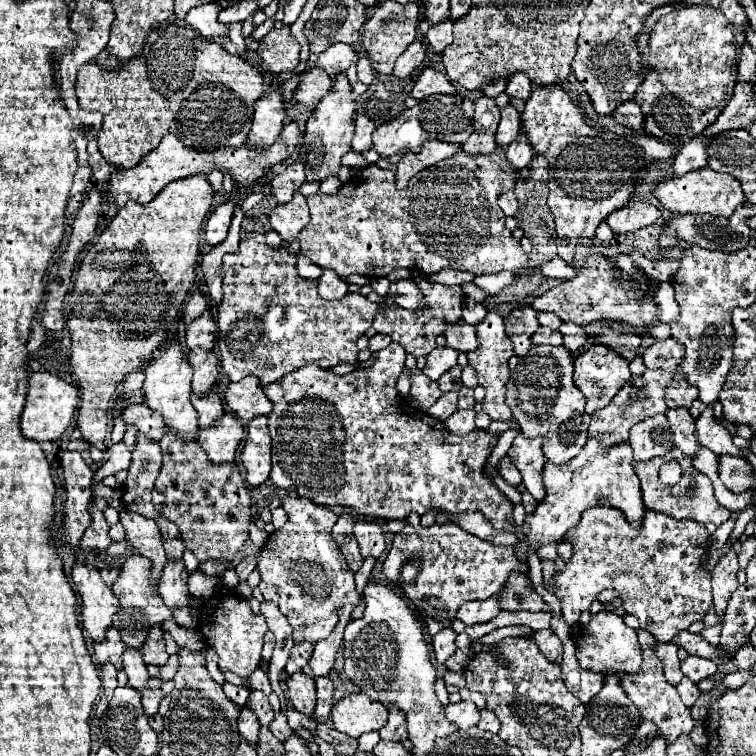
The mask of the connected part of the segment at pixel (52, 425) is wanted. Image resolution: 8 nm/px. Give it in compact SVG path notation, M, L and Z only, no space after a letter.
M30 373L30 387L28 399L22 413L22 433L26 439L32 441L58 441L64 431L70 427L74 411L78 407L78 389L52 373Z

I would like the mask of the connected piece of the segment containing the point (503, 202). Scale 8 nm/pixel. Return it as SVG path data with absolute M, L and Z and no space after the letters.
M514 191L502 193L502 195L500 195L500 199L498 199L498 205L502 207L502 211L504 211L504 215L506 215L506 217L514 217L514 215L518 213L518 209L520 209L520 203L518 203L518 199L516 199L516 193L514 193Z

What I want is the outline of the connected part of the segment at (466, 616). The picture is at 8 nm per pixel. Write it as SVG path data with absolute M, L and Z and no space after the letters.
M498 595L486 599L486 601L466 601L460 609L458 609L458 619L464 625L476 625L476 623L488 623L492 621L502 609L498 607Z

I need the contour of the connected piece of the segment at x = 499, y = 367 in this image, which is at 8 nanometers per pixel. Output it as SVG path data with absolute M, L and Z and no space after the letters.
M488 311L486 319L480 325L476 325L476 331L478 331L480 347L476 351L468 353L468 361L478 373L478 383L486 389L486 397L482 401L484 411L496 421L508 421L508 419L512 419L512 415L510 415L510 409L506 407L506 383L508 383L508 375L510 375L508 359L514 355L512 353L512 343L506 335L502 317L494 311Z

